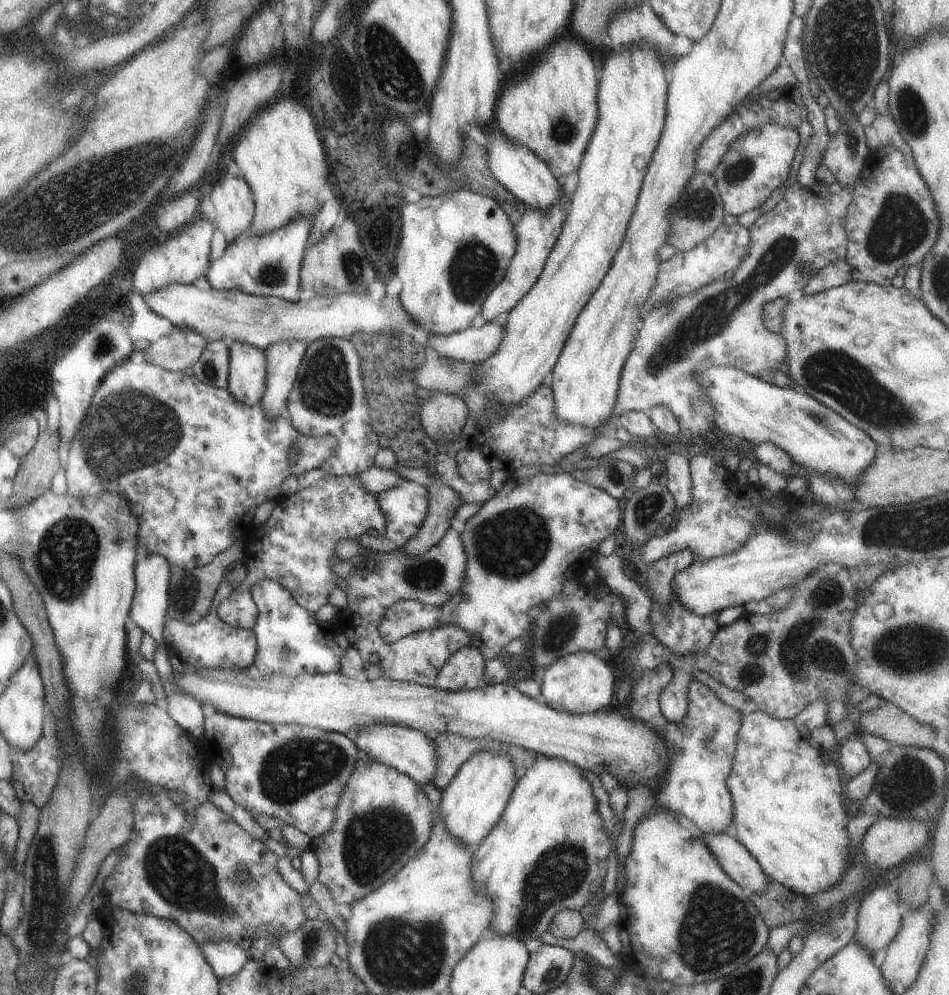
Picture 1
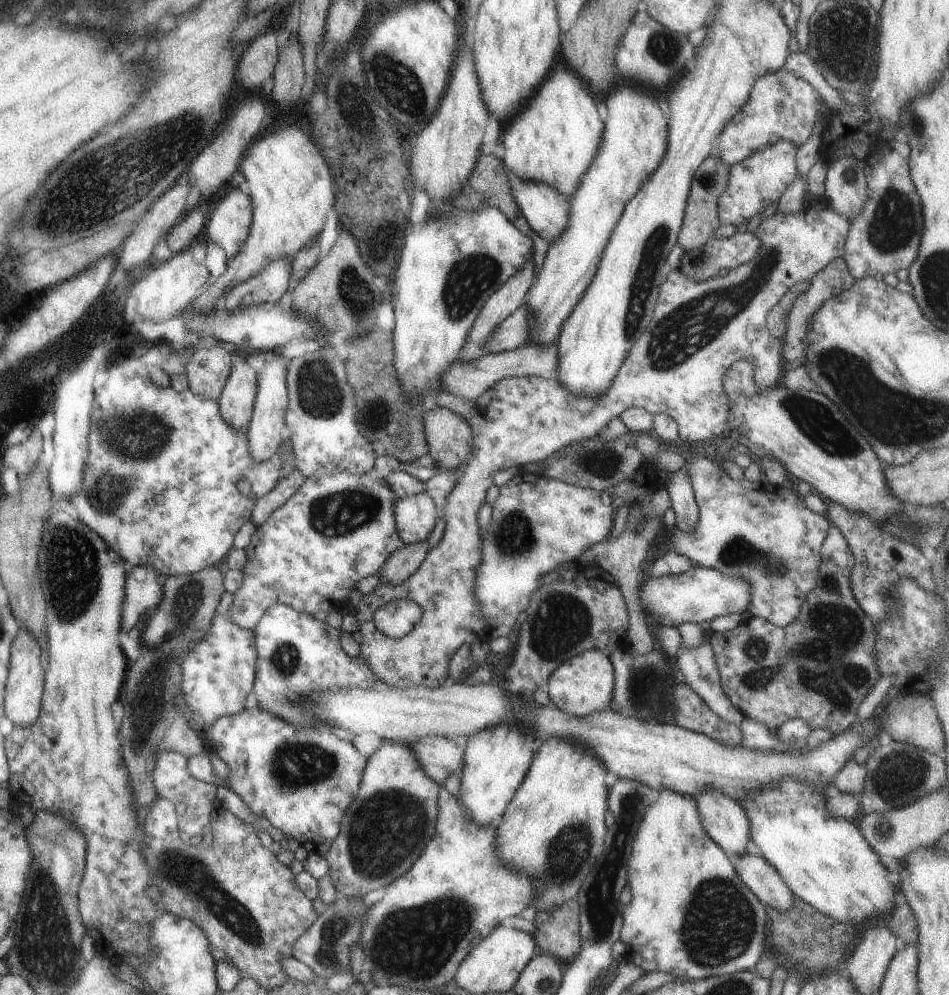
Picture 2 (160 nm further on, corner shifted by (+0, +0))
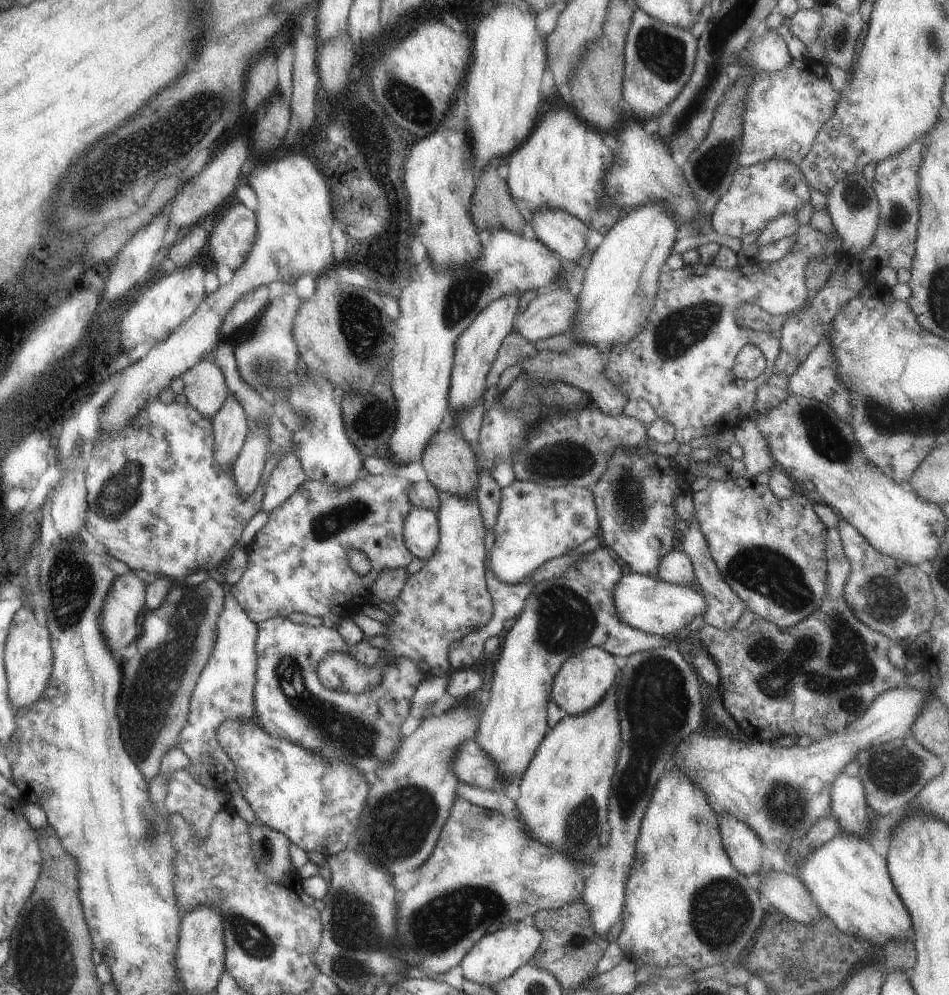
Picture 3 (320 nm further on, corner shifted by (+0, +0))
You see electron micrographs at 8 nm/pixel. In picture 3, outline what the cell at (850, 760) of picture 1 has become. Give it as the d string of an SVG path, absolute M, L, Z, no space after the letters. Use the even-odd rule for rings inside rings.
M839 773L829 787L829 811L838 828L845 833L867 838L867 808L859 777Z

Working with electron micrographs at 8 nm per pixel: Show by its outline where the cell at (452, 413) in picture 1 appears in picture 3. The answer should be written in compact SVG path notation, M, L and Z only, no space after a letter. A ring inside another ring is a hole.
M442 424L429 439L419 461L425 471L426 480L439 493L446 492L449 495L467 499L476 492L476 485L478 484L476 456L457 428Z

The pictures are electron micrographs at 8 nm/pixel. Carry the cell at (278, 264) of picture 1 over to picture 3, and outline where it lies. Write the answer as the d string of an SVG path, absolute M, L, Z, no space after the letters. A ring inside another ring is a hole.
M265 285L254 288L232 304L231 310L224 316L220 326L223 339L234 341L238 335L242 335L249 328L269 303L267 289Z

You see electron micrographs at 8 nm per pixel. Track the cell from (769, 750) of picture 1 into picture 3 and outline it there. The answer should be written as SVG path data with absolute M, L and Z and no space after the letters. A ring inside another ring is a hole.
M841 833L797 864L794 872L801 877L811 900L841 932L865 939L877 948L891 940L911 938L910 916L893 888L886 858L871 849L867 838Z

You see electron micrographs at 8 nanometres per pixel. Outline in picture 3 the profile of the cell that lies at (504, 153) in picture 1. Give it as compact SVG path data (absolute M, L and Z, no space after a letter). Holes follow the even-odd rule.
M539 209L529 220L537 240L559 258L578 264L587 254L587 225L559 209Z

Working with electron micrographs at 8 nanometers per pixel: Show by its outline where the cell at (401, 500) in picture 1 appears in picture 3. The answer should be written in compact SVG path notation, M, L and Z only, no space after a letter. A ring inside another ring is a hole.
M412 506L402 525L404 545L411 556L424 562L429 560L439 542L436 514L429 509Z

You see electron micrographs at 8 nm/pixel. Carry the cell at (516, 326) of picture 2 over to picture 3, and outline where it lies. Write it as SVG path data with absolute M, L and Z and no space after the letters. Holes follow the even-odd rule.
M566 286L535 295L519 316L512 320L512 330L534 343L539 338L567 333L574 326L578 302Z

